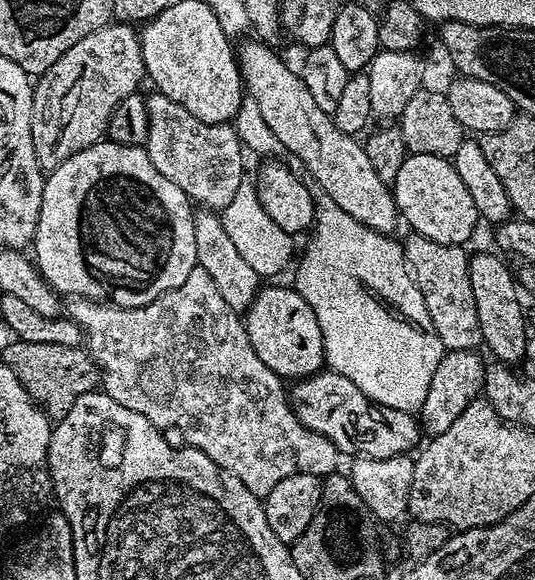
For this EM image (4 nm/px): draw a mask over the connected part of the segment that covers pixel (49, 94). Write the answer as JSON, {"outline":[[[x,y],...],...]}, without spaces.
{"outline":[[[111,22],[84,36],[60,56],[35,81],[32,124],[33,147],[43,171],[54,170],[68,156],[90,147],[105,137],[108,120],[116,104],[135,93],[144,82],[142,39],[129,23]]]}

